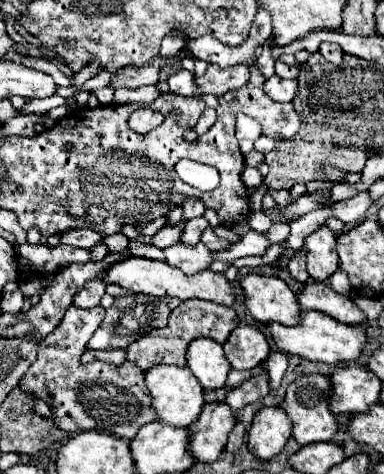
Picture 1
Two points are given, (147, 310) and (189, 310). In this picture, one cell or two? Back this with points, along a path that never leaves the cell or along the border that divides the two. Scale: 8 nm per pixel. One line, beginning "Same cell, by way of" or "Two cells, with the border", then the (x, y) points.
Two cells, with the border (126, 350), (134, 341), (147, 335), (150, 331), (167, 326), (173, 310)

